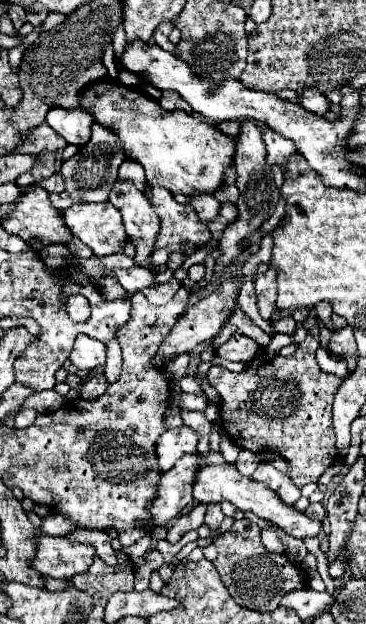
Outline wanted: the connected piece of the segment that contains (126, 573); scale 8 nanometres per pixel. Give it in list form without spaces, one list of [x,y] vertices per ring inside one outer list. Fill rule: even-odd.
[[[115,552],[119,564],[109,566],[97,556],[87,572],[73,576],[73,586],[79,592],[87,592],[95,600],[95,608],[103,608],[115,592],[131,592],[135,582],[135,570],[129,564],[125,552]]]

